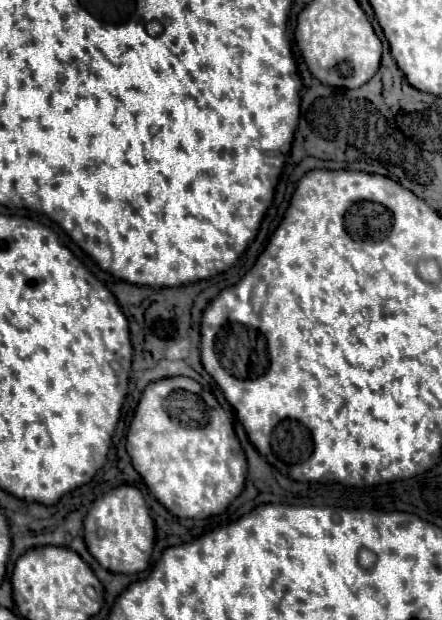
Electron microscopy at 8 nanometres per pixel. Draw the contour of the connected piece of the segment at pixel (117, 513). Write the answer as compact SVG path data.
M117 486L99 500L95 500L85 516L83 528L85 544L91 556L105 570L117 574L137 574L149 566L149 556L153 552L155 540L155 524L149 516L143 494L135 486Z

